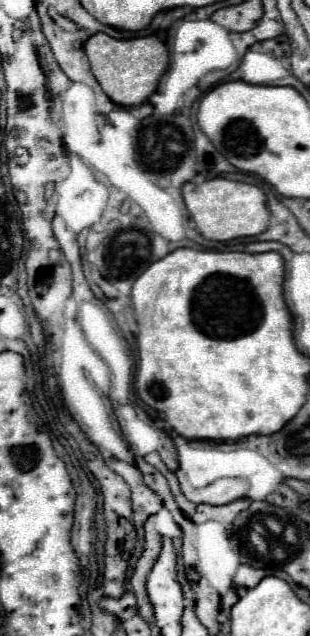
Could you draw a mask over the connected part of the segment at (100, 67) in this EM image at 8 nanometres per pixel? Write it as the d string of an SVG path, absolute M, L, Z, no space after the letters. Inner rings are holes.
M95 33L85 41L85 53L91 61L95 79L99 81L105 95L121 107L137 107L147 103L149 95L155 91L159 77L169 65L167 47L155 37L137 37L137 39L113 39L105 33Z

